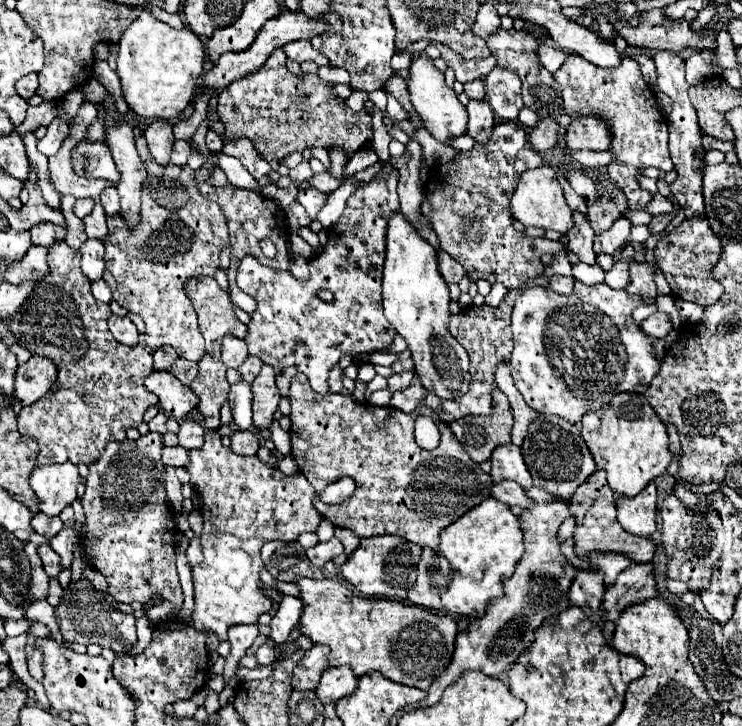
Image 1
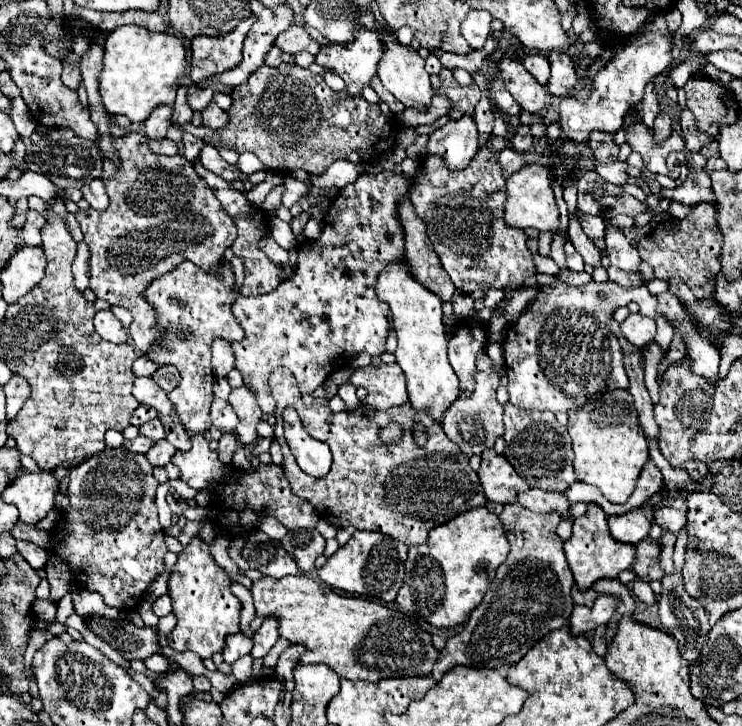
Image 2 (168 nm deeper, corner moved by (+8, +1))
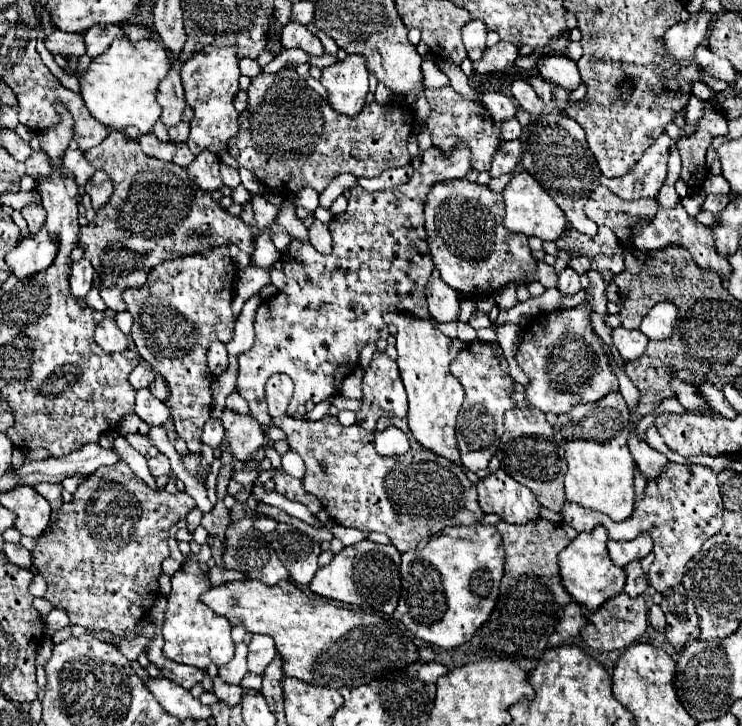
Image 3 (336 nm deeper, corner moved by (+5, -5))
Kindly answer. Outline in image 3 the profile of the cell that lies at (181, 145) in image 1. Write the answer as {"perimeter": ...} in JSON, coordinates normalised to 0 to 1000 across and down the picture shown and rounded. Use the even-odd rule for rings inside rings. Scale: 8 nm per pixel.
{"perimeter":[[[206,183],[190,186],[187,189],[187,200],[190,200],[195,213],[209,216],[209,219],[220,219],[220,222],[230,222],[233,213],[236,213],[236,205],[239,205],[236,197],[220,197]]]}

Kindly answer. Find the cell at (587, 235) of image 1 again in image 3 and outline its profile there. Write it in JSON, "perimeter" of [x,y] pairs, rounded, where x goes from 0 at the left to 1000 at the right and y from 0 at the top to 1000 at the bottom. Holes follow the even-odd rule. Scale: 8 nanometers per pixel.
{"perimeter":[[[767,368],[759,371],[756,379],[753,379],[753,384],[751,384],[751,398],[756,404],[761,404],[761,406],[775,406],[783,398],[780,379],[772,371],[767,371]]]}

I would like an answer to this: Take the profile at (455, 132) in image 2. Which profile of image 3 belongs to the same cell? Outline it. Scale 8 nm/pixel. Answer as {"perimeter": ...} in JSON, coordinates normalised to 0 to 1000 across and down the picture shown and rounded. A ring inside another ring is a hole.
{"perimeter":[[[627,197],[611,205],[608,216],[600,216],[592,205],[581,202],[570,211],[567,230],[557,238],[549,255],[516,260],[516,263],[492,263],[478,255],[470,269],[470,285],[462,296],[451,296],[443,307],[443,318],[449,324],[449,346],[443,351],[430,351],[419,343],[416,332],[392,329],[389,340],[379,348],[381,376],[387,382],[387,393],[363,415],[354,415],[344,434],[344,472],[336,483],[322,489],[322,541],[336,555],[338,572],[349,580],[349,585],[365,583],[360,558],[357,558],[357,528],[368,514],[392,517],[398,530],[398,558],[408,558],[411,552],[433,555],[460,539],[462,522],[481,506],[484,486],[495,470],[522,467],[524,456],[513,439],[516,428],[551,428],[562,437],[578,437],[573,420],[573,393],[586,371],[573,307],[570,307],[570,285],[573,271],[589,249],[624,247],[635,233],[635,213]]]}

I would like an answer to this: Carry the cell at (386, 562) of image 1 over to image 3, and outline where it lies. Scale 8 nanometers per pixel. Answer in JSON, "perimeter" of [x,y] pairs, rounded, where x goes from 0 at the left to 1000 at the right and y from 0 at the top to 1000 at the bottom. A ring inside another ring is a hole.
{"perimeter":[[[487,745],[481,751],[462,753],[443,778],[433,781],[419,798],[416,811],[425,820],[441,825],[527,847],[535,836],[540,817],[538,775],[540,775],[540,762],[530,751],[508,751],[503,745]]]}

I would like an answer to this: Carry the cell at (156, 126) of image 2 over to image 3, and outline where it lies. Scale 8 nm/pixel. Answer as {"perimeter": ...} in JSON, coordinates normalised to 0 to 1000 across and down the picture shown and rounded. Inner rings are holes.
{"perimeter":[[[230,92],[225,106],[217,112],[214,125],[212,125],[212,142],[217,145],[217,167],[225,175],[233,175],[244,167],[247,150],[249,150],[249,136],[247,136],[247,117],[239,92]]]}

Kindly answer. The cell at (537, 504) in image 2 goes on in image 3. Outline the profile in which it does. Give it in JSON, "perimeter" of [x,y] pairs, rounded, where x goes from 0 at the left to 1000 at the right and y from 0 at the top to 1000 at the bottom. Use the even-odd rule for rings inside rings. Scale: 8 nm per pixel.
{"perimeter":[[[899,638],[894,652],[872,663],[867,690],[858,693],[848,715],[829,719],[813,707],[788,701],[783,696],[761,693],[756,712],[761,720],[778,731],[799,731],[805,723],[813,723],[821,742],[850,745],[864,734],[875,734],[880,742],[880,775],[875,781],[875,803],[883,814],[896,814],[907,806],[915,806],[923,789],[926,773],[945,756],[945,751],[972,731],[974,723],[974,687],[966,668],[966,652],[950,640],[912,640]]]}

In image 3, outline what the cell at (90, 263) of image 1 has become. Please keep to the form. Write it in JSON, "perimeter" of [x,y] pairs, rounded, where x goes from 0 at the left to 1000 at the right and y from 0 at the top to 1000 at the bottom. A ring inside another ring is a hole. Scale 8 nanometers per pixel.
{"perimeter":[[[106,357],[96,365],[96,404],[106,412],[112,412],[120,401],[123,401],[123,393],[125,393],[125,368],[117,357]]]}

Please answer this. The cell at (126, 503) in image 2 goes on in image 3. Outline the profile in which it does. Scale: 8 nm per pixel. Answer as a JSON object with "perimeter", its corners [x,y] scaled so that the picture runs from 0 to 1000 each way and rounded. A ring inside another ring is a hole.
{"perimeter":[[[158,635],[155,640],[147,640],[147,643],[133,643],[128,652],[123,652],[106,671],[104,676],[98,679],[98,687],[96,693],[85,693],[77,704],[77,715],[74,720],[69,723],[66,734],[55,737],[42,759],[44,764],[44,781],[61,795],[63,800],[63,814],[58,820],[58,825],[63,825],[71,836],[80,836],[80,839],[88,839],[96,858],[98,861],[109,861],[120,875],[131,877],[131,880],[139,880],[136,872],[139,869],[147,869],[150,875],[155,877],[168,877],[174,869],[182,869],[182,864],[190,858],[190,853],[204,842],[206,836],[206,828],[212,825],[212,814],[214,814],[214,806],[212,806],[212,798],[217,792],[217,775],[228,767],[228,753],[225,753],[225,742],[228,742],[228,729],[241,718],[241,715],[249,715],[252,707],[263,698],[263,687],[255,685],[249,676],[239,676],[239,679],[217,679],[214,674],[204,674],[198,671],[177,646],[168,635]]]}

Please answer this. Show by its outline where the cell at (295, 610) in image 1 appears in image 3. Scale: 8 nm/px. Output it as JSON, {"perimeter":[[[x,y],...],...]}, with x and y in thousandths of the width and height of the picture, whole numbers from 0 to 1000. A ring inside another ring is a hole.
{"perimeter":[[[341,875],[336,891],[336,902],[333,902],[333,916],[338,927],[354,927],[357,919],[368,910],[368,905],[373,902],[371,897],[371,886],[365,877],[357,875]]]}

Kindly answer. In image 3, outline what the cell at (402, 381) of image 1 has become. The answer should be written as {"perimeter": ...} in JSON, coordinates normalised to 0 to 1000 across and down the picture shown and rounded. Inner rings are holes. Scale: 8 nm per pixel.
{"perimeter":[[[508,483],[489,517],[487,563],[481,566],[481,585],[505,594],[513,574],[546,574],[549,547],[540,530],[538,508],[522,486]]]}

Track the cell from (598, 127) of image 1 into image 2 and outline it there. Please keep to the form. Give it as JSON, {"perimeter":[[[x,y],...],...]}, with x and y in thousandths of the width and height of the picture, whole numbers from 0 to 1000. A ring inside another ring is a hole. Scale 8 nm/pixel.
{"perimeter":[[[887,43],[846,54],[841,73],[830,76],[814,95],[803,101],[803,106],[798,109],[795,131],[787,142],[782,142],[776,134],[760,134],[755,139],[755,175],[760,186],[774,197],[792,197],[798,180],[811,180],[811,183],[836,180],[846,150],[863,142],[871,114],[908,90],[903,70],[906,70],[906,59]]]}

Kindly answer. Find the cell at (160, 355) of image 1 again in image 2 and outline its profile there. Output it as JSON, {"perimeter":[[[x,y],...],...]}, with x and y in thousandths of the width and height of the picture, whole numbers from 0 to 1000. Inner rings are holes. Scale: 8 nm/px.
{"perimeter":[[[189,489],[178,503],[178,511],[183,519],[202,519],[210,508],[213,508],[213,503],[205,500],[205,494],[199,494],[199,489]]]}

